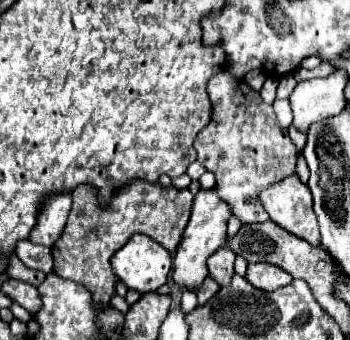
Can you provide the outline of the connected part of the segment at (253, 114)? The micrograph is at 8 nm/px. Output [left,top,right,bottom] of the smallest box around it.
[194,71,298,223]

